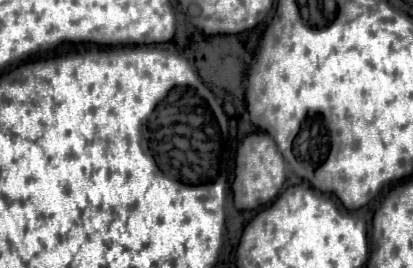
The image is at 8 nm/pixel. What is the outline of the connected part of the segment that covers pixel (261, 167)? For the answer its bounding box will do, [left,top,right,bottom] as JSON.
[232,132,286,210]

